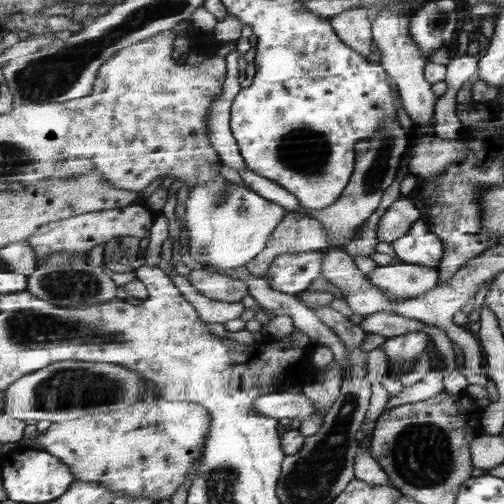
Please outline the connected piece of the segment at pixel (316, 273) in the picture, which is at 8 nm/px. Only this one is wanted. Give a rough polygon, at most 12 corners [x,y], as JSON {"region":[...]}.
{"region":[[322,251],[283,253],[266,280],[296,295],[322,276]]}

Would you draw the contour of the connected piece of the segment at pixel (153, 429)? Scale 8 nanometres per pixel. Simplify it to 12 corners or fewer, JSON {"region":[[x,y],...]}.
{"region":[[147,400],[52,423],[76,481],[171,500],[211,436],[202,404]]}

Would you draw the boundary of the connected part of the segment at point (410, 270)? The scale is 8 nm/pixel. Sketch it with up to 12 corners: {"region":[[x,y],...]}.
{"region":[[401,262],[368,275],[395,301],[425,295],[439,268]]}

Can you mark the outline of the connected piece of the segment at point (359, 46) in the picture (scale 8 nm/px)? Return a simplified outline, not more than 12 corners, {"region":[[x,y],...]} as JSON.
{"region":[[365,6],[331,19],[337,36],[367,58],[372,12]]}

